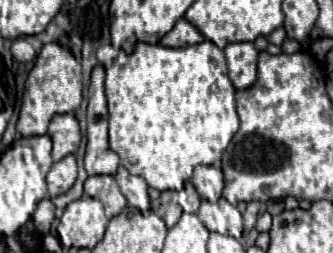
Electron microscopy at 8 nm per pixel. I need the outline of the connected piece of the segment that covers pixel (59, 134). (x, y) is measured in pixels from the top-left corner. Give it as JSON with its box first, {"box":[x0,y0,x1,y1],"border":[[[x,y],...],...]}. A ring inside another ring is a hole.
{"box":[47,114,81,162],"border":[[[59,114],[51,120],[47,136],[53,140],[53,160],[59,162],[63,156],[73,154],[81,142],[77,118],[73,114]]]}

